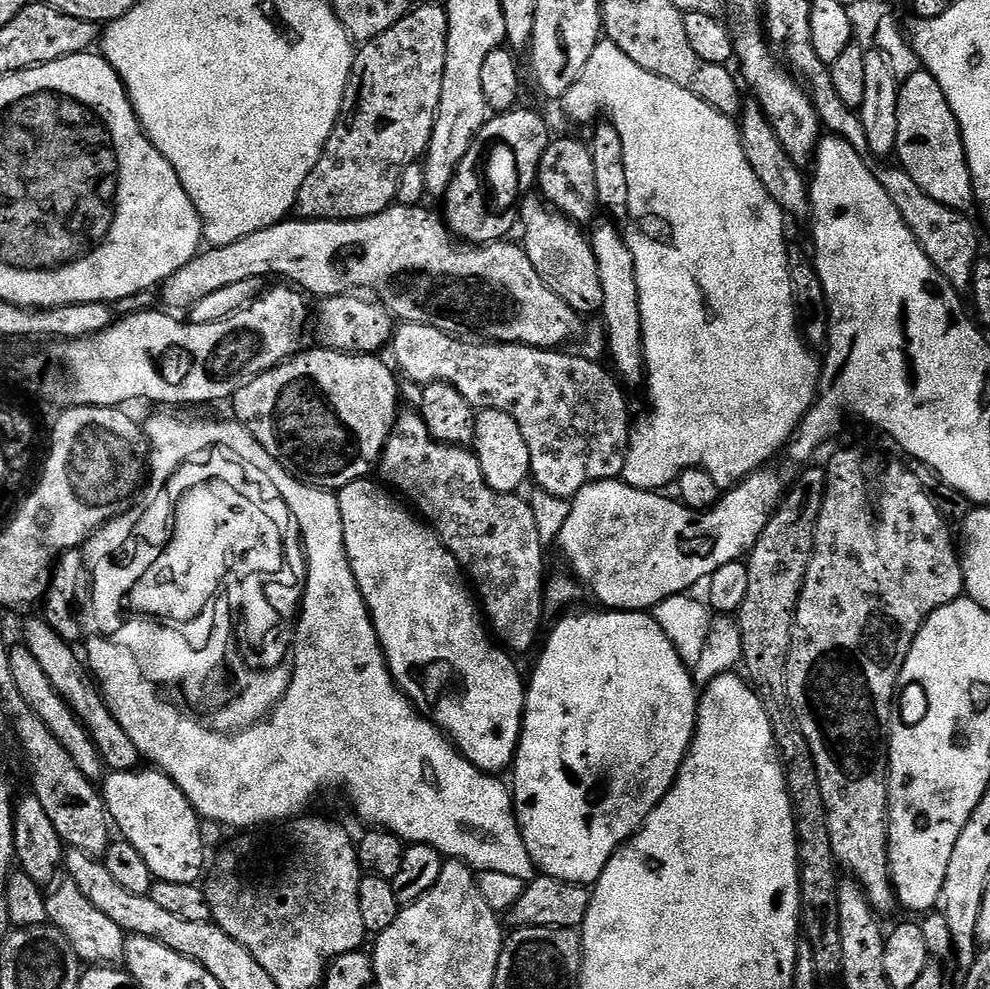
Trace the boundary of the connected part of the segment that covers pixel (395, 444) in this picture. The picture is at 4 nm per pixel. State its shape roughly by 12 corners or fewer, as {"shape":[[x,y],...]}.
{"shape":[[401,411],[378,476],[439,534],[495,639],[535,649],[544,544],[523,495]]}

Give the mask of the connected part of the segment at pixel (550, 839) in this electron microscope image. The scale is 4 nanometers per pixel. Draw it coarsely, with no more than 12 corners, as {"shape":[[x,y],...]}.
{"shape":[[648,612],[564,614],[510,787],[537,873],[595,885],[696,732]]}

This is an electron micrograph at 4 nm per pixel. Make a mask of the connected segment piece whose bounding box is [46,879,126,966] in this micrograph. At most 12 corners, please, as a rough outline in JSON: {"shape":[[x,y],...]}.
{"shape":[[73,880],[46,914],[85,965],[119,965],[126,933]]}

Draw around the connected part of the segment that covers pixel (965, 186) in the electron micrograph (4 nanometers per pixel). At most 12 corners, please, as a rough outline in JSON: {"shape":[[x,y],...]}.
{"shape":[[926,70],[901,83],[895,155],[934,202],[973,207],[960,127]]}

